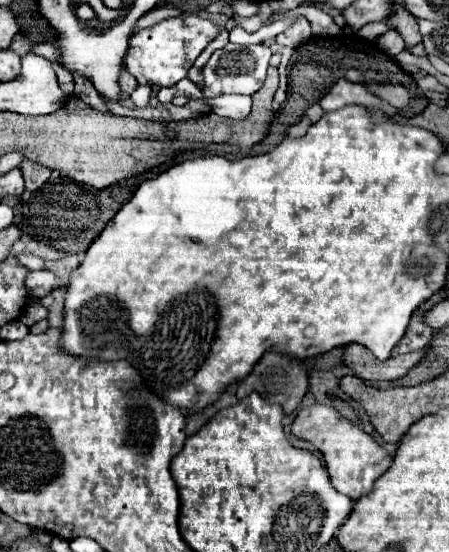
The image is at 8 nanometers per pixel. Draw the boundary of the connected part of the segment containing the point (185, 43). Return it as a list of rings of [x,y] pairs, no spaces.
[[[184,16],[184,18],[166,18],[150,28],[136,32],[130,38],[130,50],[126,56],[126,66],[130,74],[138,80],[138,84],[156,84],[156,86],[174,86],[178,80],[186,78],[188,70],[192,68],[194,60],[200,52],[218,36],[220,28],[214,26],[210,20],[198,16]]]

